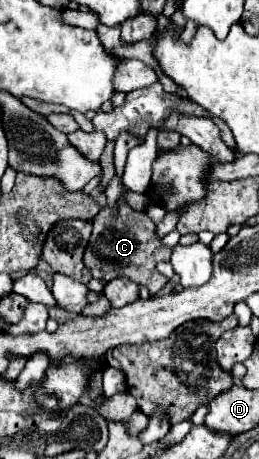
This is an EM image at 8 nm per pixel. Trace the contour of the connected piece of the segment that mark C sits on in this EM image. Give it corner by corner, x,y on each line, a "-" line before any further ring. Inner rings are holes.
120,197
118,217
114,219
108,207
102,207
100,213
92,219
94,231
90,237
90,243
84,251
84,265
92,273
92,277
102,281
112,281
116,277
128,277
134,283
146,285
150,289
150,295
156,295
160,287
166,285
168,279
160,279
160,273
156,271
158,261
170,259
170,249
156,239
154,229
156,225
148,219
148,215
142,211
134,211
126,205
124,197

